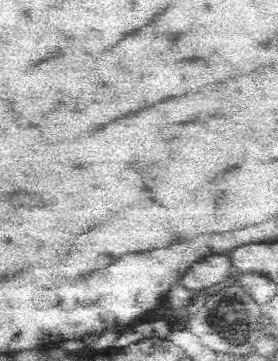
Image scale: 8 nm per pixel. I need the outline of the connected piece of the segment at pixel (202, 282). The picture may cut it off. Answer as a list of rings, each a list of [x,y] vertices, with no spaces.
[[[220,254],[206,258],[202,264],[194,264],[194,268],[180,280],[180,284],[193,291],[205,289],[209,292],[229,282],[234,273],[230,255]]]

